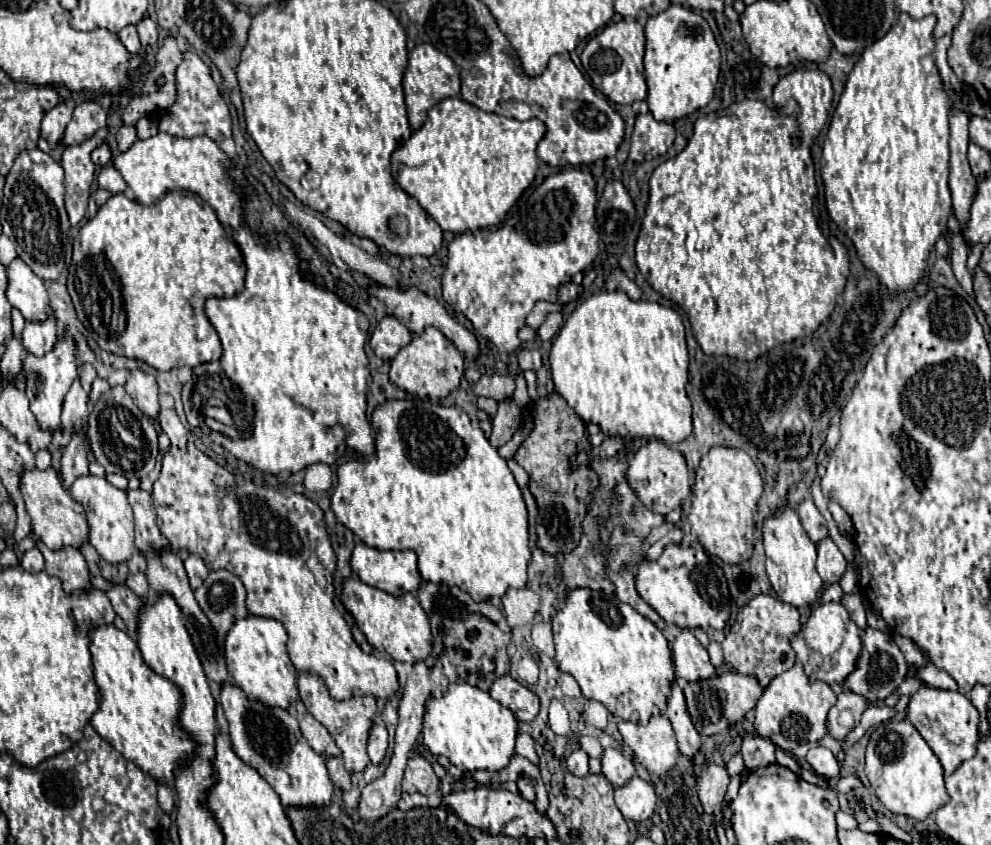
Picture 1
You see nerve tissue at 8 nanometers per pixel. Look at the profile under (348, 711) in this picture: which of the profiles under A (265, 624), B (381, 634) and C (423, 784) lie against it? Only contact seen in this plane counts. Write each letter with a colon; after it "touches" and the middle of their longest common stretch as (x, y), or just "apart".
A: touches (296, 686)
B: apart
C: apart

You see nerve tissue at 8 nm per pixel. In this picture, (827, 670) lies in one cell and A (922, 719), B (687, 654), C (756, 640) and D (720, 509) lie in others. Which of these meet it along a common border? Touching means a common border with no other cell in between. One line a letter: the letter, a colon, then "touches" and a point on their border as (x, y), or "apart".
A: apart
B: apart
C: touches (792, 637)
D: apart

